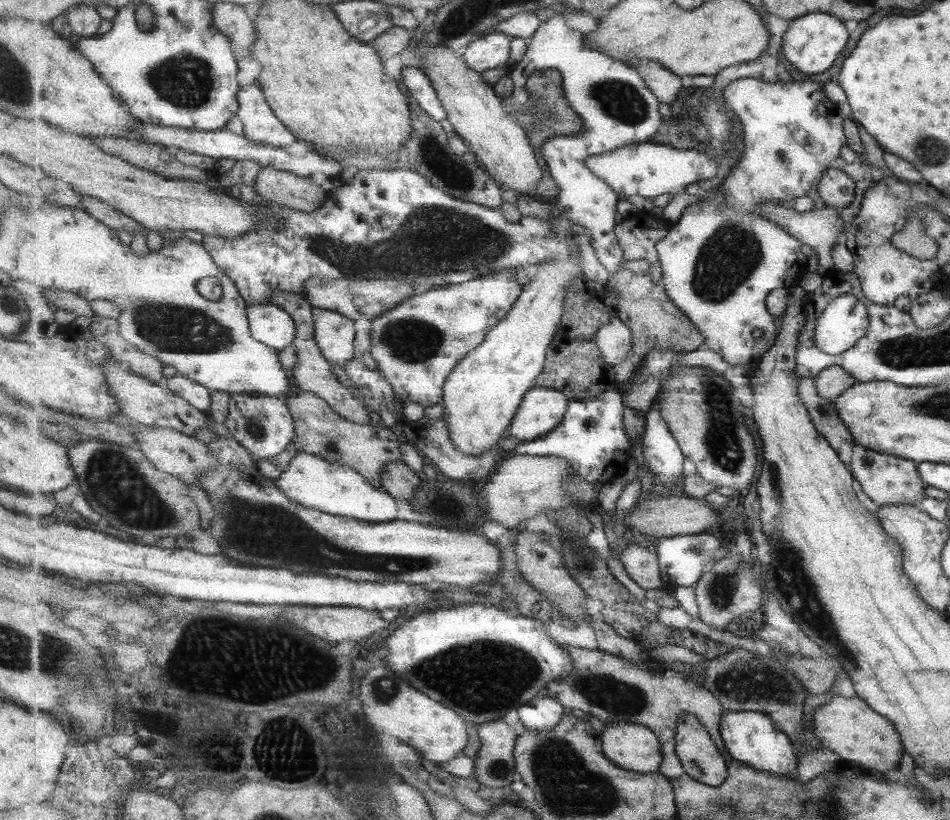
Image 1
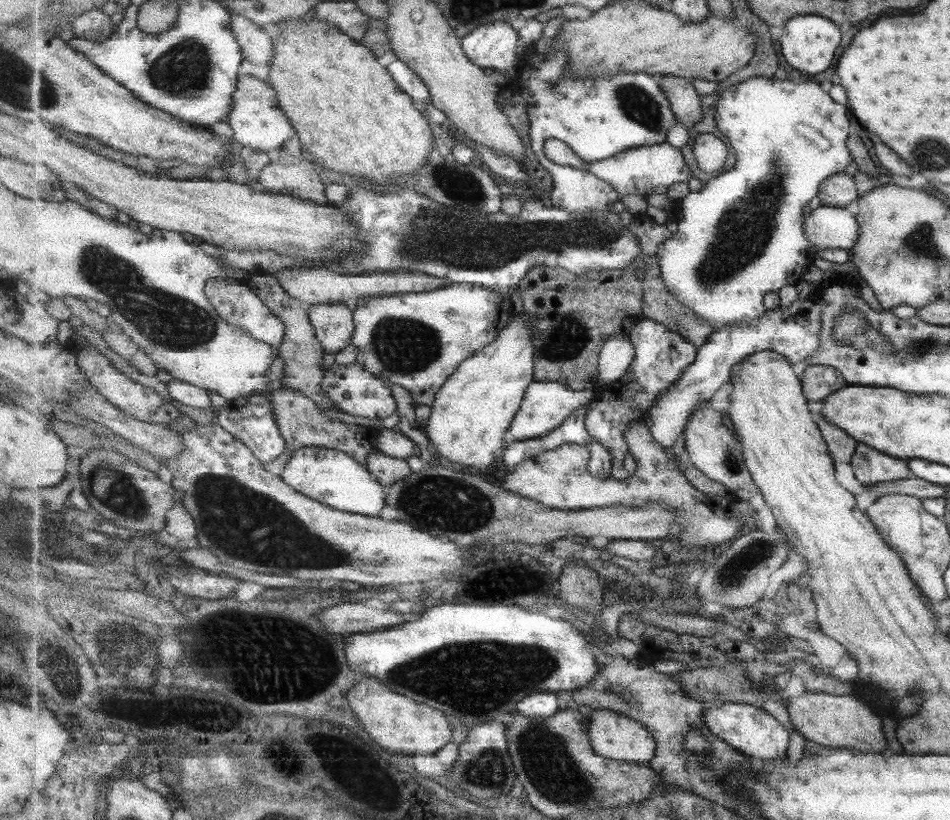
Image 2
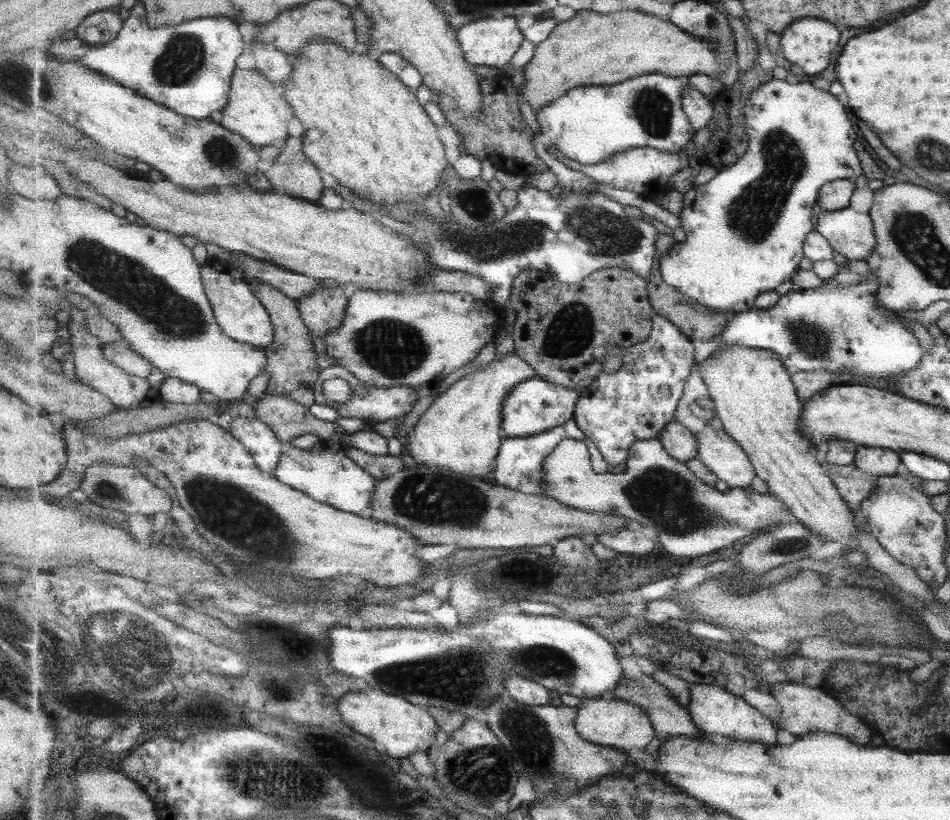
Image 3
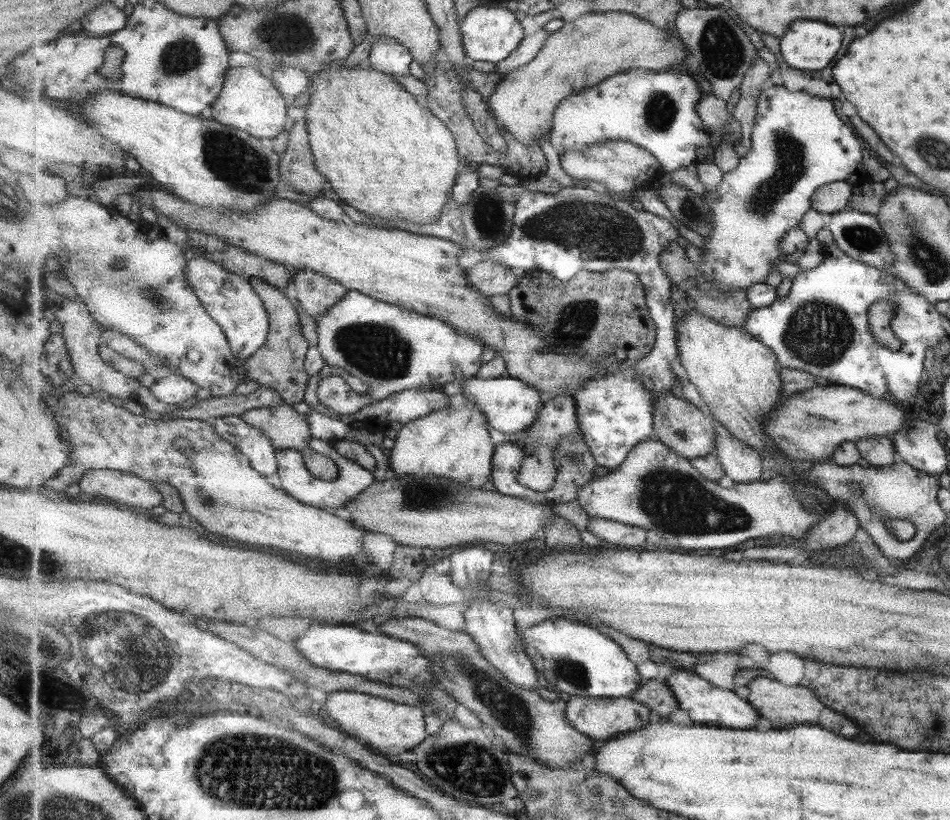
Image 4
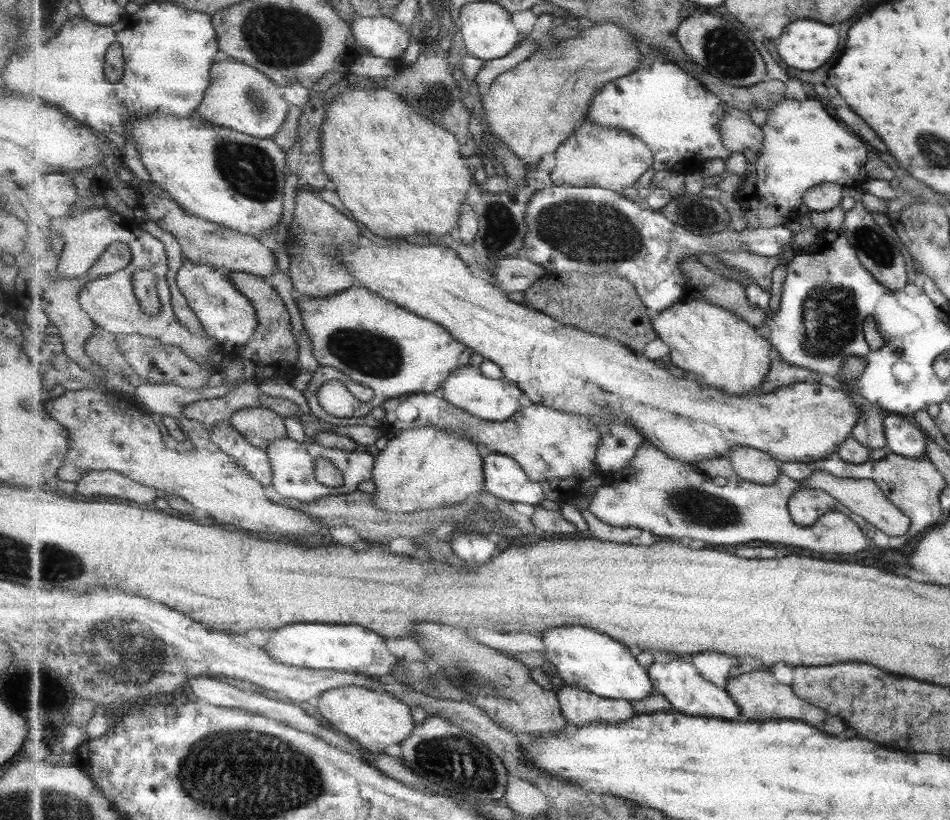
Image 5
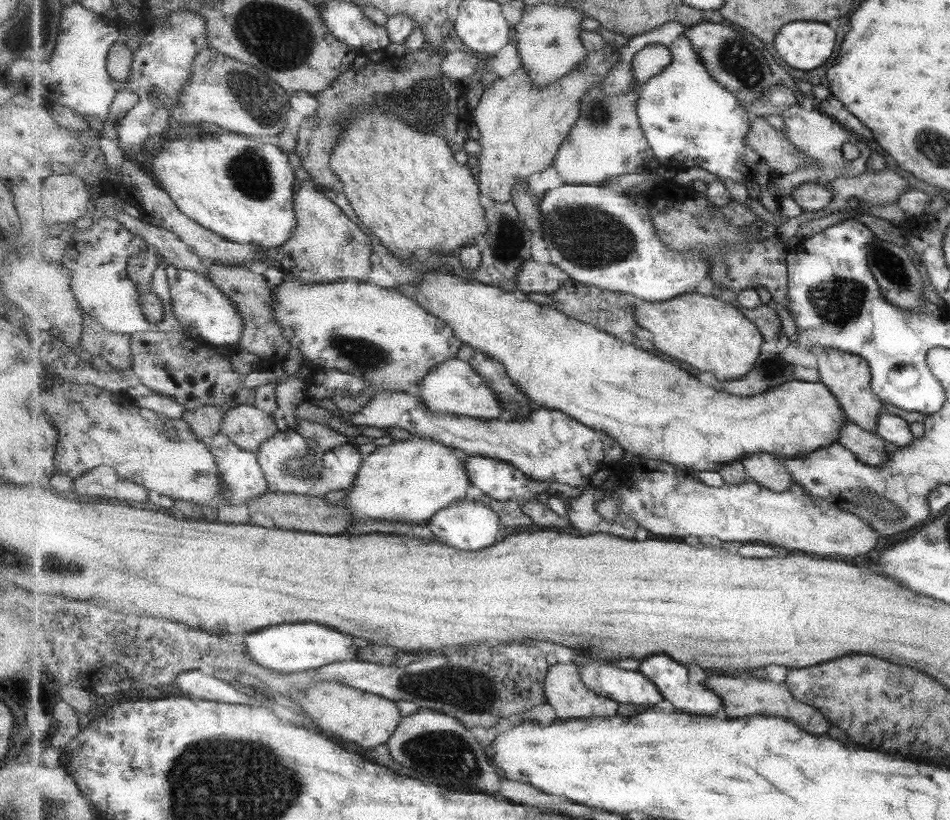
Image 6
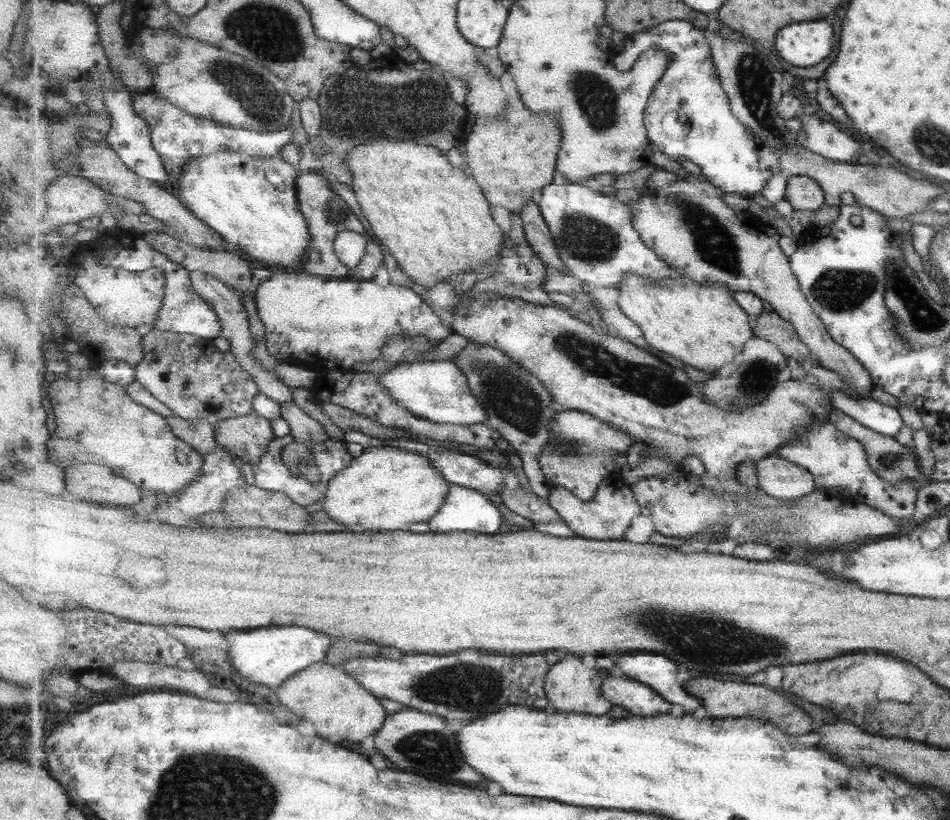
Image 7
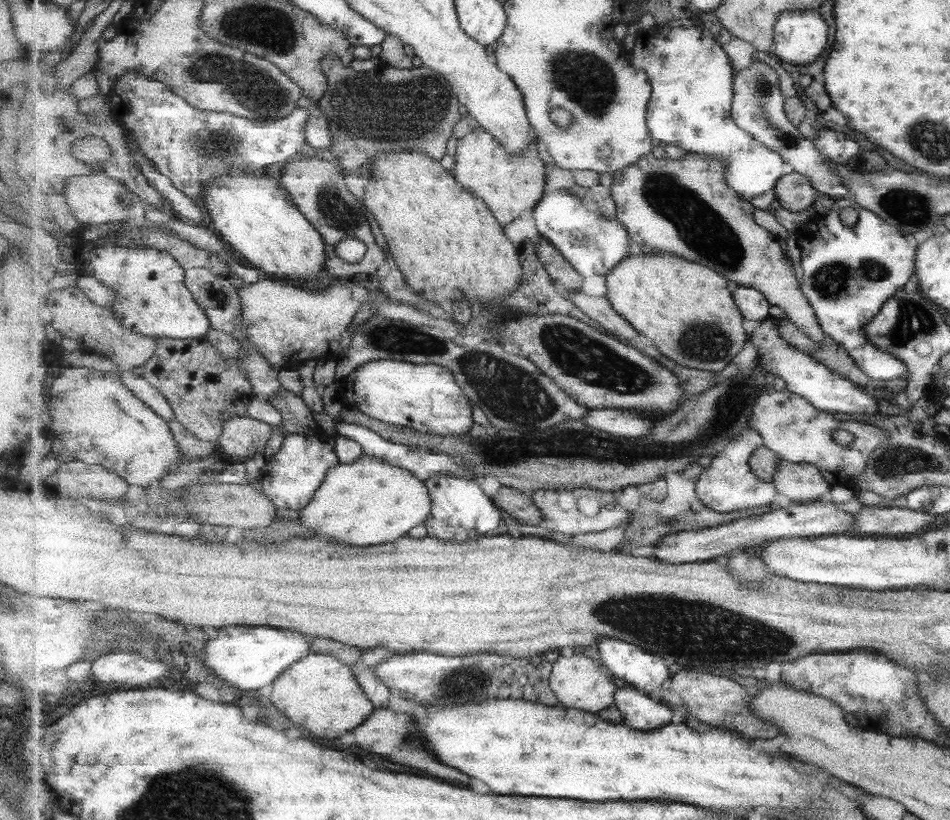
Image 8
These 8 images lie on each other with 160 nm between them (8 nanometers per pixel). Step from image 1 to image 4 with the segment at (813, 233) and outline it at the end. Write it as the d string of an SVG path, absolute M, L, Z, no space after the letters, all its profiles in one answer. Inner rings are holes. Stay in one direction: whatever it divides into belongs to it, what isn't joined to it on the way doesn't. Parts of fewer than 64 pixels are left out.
M846 208L831 215L828 230L833 234L834 243L849 258L862 262L877 270L891 270L894 254L890 251L888 238L881 230L880 224L874 215L860 213L859 211Z

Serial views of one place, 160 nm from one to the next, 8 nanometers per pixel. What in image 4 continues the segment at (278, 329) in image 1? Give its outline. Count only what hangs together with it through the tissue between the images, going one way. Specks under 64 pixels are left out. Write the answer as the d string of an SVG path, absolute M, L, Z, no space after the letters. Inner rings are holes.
M194 257L186 266L186 279L202 300L207 314L222 326L237 358L248 359L265 344L270 319L263 299L255 292L249 278L227 270L222 264L205 257Z

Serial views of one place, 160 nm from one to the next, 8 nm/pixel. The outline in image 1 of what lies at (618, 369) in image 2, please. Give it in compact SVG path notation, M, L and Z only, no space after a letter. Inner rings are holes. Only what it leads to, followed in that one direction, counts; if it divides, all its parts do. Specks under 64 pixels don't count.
M619 316L613 318L607 324L607 327L602 327L601 333L596 339L600 348L601 357L605 359L607 364L614 366L628 358L635 346L634 334L631 327L626 322L623 322Z

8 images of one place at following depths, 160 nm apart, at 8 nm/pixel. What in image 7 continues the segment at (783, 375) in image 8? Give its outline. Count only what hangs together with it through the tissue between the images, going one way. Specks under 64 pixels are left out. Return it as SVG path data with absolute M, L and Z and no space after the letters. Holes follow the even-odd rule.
M835 391L832 394L832 406L879 434L893 437L904 425L896 408L883 405L870 397L858 397L855 393L848 395Z

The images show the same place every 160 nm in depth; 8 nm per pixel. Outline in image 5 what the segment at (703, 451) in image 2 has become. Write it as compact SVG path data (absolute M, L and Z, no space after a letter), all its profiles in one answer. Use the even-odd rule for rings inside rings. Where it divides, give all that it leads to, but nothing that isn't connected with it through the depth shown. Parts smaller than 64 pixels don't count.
M738 446L726 454L733 463L736 474L751 482L762 483L763 486L777 484L782 476L782 469L777 460L769 453L751 448Z

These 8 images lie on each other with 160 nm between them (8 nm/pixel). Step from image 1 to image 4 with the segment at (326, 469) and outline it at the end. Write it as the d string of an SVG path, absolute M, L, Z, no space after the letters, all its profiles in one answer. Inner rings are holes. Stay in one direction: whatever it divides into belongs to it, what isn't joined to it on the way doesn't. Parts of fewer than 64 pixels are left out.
M312 439L310 447L315 452L331 458L339 468L339 475L337 480L333 481L333 486L327 488L327 482L325 480L319 480L319 478L316 478L307 470L301 452L297 450L279 449L277 458L279 458L279 476L283 480L283 488L291 496L303 502L303 504L322 510L325 510L325 508L345 508L347 504L351 504L351 500L357 498L358 494L361 494L364 490L367 490L367 488L376 483L375 476L373 476L370 470L367 470L366 467L339 453L334 447L333 442Z

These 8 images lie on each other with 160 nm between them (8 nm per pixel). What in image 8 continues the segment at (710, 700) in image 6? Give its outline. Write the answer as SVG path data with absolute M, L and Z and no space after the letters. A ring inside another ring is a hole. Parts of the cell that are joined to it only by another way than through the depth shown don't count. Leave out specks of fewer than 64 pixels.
M601 637L600 658L621 684L643 688L647 692L667 688L671 679L669 665L661 656L645 651L641 646L619 638Z

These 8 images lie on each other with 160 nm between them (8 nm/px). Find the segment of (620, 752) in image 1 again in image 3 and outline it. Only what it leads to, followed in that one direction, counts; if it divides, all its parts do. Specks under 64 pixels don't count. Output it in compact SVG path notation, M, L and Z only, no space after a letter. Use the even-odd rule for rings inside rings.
M607 697L582 700L578 707L576 727L579 734L589 742L599 743L603 746L613 747L615 750L643 749L651 744L655 738L656 730L647 711L635 703L609 699Z

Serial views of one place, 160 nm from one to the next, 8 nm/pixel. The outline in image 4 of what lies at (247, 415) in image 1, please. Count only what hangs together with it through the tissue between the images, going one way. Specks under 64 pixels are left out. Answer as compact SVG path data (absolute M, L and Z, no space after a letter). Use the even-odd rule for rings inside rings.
M241 416L219 417L213 423L217 434L237 446L263 476L277 474L277 458L272 440L247 424Z

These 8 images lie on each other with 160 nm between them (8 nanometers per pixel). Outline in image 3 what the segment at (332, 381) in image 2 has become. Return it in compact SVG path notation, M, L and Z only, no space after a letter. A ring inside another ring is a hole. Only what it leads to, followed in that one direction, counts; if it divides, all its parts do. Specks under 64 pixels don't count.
M335 365L331 368L322 370L320 372L319 378L316 380L314 386L314 393L316 396L317 404L324 404L325 406L334 407L338 414L343 418L360 418L365 420L369 424L387 422L393 418L401 418L402 416L407 416L415 402L421 398L422 391L411 387L393 387L393 388L377 388L377 387L367 387L362 384L362 382L349 370L343 368L341 365ZM332 378L344 378L351 382L354 393L356 394L351 400L347 402L339 403L329 400L324 395L324 382Z

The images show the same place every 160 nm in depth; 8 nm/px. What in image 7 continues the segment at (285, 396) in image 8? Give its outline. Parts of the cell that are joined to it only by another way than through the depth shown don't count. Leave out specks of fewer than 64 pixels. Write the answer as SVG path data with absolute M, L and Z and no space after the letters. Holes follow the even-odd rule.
M288 402L283 403L282 405L282 418L289 424L291 428L291 434L297 438L297 442L295 444L307 444L307 442L311 442L311 445L315 441L324 441L329 438L327 435L327 432L323 429L323 426L317 422L317 420L314 420L307 414L307 412L304 412L297 404Z

